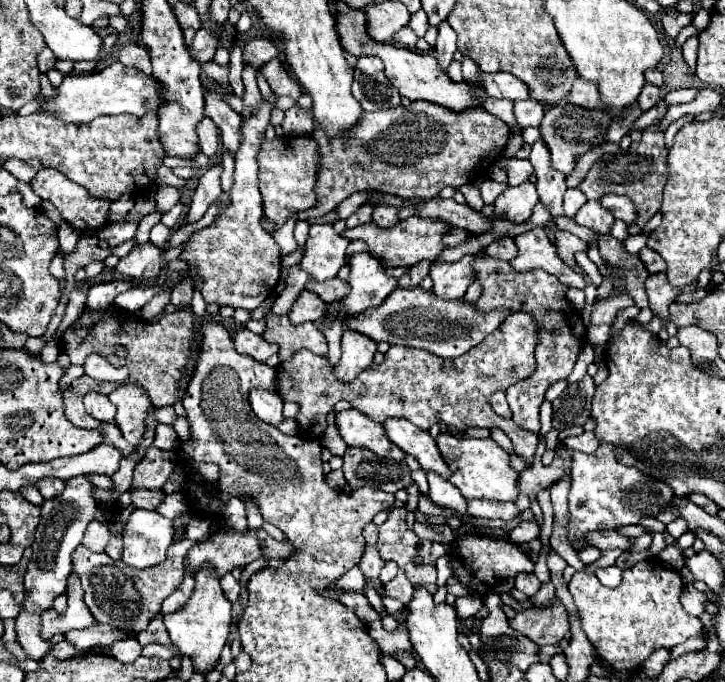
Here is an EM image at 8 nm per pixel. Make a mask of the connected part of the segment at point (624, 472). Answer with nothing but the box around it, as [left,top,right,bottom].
[568,444,675,548]

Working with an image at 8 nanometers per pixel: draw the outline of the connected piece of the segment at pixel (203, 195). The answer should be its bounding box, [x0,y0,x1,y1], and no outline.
[183,166,223,224]

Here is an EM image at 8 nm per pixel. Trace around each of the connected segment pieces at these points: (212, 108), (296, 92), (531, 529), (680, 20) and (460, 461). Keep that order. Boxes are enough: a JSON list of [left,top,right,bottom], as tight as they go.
[[205,92,243,150],[259,58,301,100],[509,522,539,544],[661,10,693,38],[437,432,517,502]]

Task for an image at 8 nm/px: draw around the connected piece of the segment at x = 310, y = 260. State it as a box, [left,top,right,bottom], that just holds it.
[299,224,349,282]

